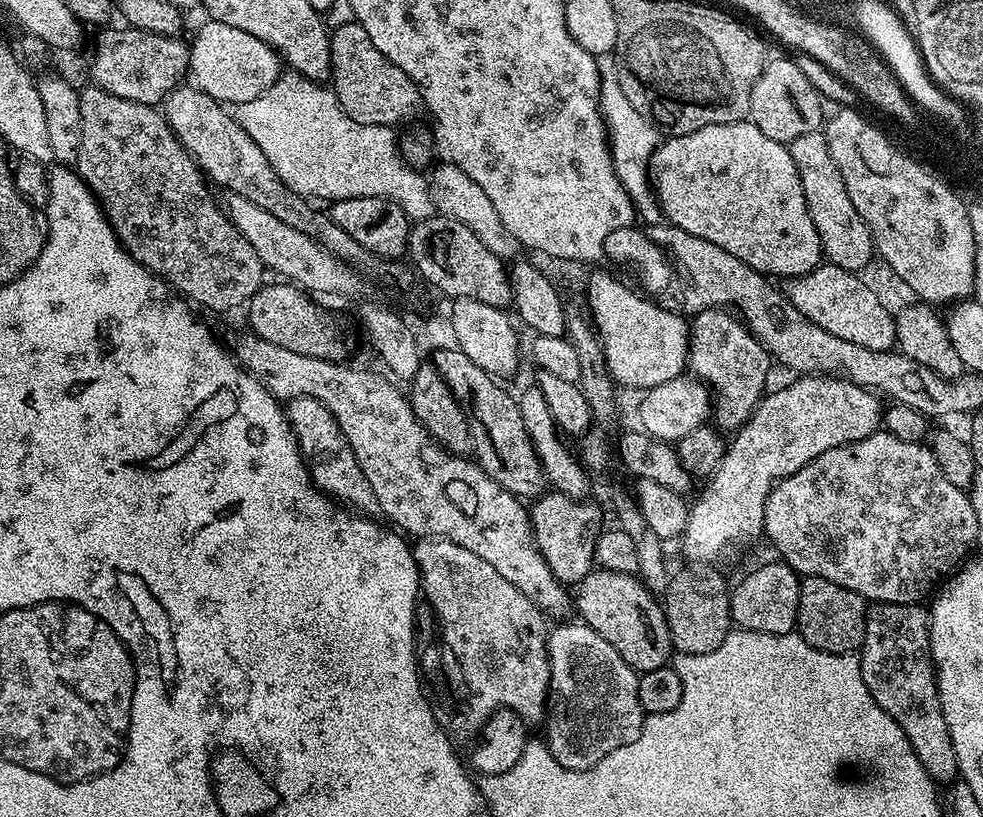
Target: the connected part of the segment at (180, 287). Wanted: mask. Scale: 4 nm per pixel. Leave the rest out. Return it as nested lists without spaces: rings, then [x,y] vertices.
[[[93,84],[86,86],[79,89],[82,142],[78,146],[74,170],[99,200],[120,245],[143,268],[159,276],[193,305],[201,304],[212,312],[228,312],[239,304],[240,307],[247,305],[252,295],[265,283],[264,264],[258,254],[254,254],[254,246],[242,238],[214,196],[208,193],[209,185],[204,173],[196,165],[196,159],[172,133],[163,111],[150,104],[118,98]]]

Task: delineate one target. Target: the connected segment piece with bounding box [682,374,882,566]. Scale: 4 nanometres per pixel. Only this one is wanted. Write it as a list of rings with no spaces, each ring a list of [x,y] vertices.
[[[800,374],[793,384],[780,388],[777,392],[769,391],[756,405],[752,417],[744,423],[731,437],[725,447],[724,456],[715,472],[707,477],[700,497],[688,510],[686,530],[682,537],[685,561],[696,566],[716,566],[719,560],[732,560],[747,544],[764,536],[764,503],[772,488],[778,481],[790,474],[802,470],[818,454],[826,454],[826,450],[834,450],[843,444],[866,438],[877,431],[882,424],[882,403],[877,393],[855,384],[853,380],[833,378],[823,374]]]

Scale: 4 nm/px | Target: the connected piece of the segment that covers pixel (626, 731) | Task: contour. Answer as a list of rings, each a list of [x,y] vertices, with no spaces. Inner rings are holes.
[[[582,622],[576,624],[560,624],[551,629],[548,634],[548,657],[550,658],[550,686],[548,687],[548,707],[546,709],[546,719],[543,721],[544,728],[543,739],[548,745],[548,752],[558,763],[566,766],[575,772],[585,772],[587,768],[593,768],[598,762],[602,762],[602,758],[606,758],[606,754],[614,754],[614,750],[618,750],[618,746],[626,746],[630,742],[634,742],[638,738],[638,734],[644,725],[645,712],[642,710],[642,702],[638,702],[638,682],[639,675],[629,664],[622,658],[622,654],[618,654],[618,650],[614,650],[614,646],[610,646],[610,642],[606,642],[606,638],[602,638],[602,634],[594,634],[594,630],[590,630],[590,626],[586,626]]]

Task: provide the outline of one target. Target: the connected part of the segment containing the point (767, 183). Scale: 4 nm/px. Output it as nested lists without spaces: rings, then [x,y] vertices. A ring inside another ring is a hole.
[[[751,122],[715,124],[685,136],[668,136],[665,141],[665,144],[664,141],[657,143],[650,175],[667,223],[698,238],[706,238],[706,242],[714,242],[714,246],[722,246],[726,254],[734,254],[734,258],[769,278],[801,276],[821,264],[818,230],[814,230],[808,213],[802,178],[798,166],[794,166],[789,145],[766,138]]]

